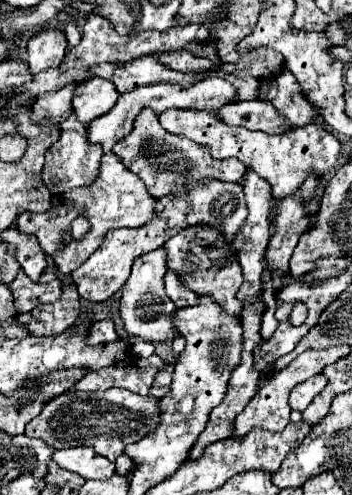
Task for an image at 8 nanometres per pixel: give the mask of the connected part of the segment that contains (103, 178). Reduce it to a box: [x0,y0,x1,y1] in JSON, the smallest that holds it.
[17,153,157,273]

